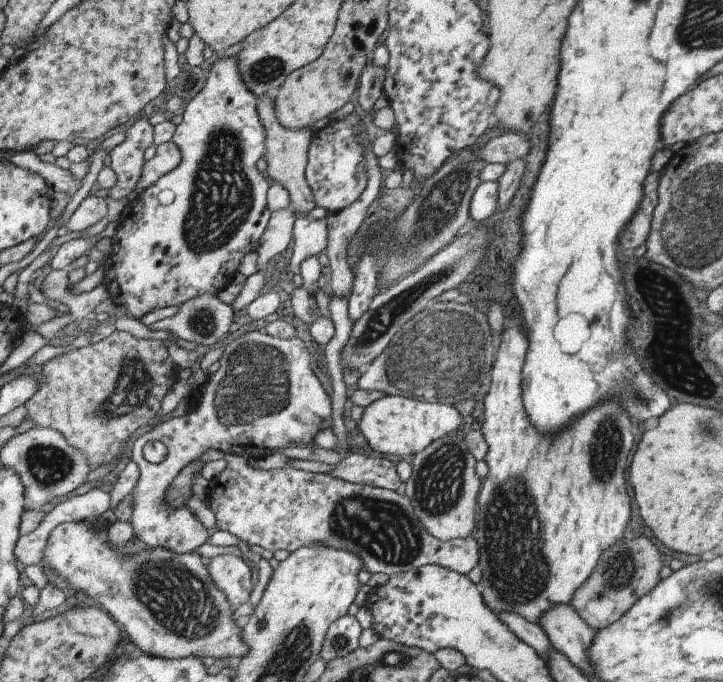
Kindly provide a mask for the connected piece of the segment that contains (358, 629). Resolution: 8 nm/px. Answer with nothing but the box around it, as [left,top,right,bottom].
[319,614,362,664]

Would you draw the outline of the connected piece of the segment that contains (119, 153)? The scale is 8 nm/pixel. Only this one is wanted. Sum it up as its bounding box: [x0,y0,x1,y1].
[108,117,153,197]

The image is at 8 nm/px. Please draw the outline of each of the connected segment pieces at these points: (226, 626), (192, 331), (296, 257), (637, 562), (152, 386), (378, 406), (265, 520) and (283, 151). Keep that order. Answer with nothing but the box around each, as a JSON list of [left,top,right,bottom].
[[44,523,249,659],[148,293,234,346],[290,217,327,272],[569,534,666,630],[24,330,178,470],[357,394,467,459],[207,453,478,575],[257,96,318,214]]

